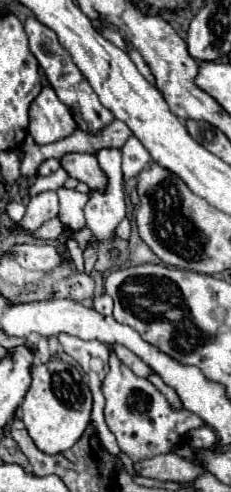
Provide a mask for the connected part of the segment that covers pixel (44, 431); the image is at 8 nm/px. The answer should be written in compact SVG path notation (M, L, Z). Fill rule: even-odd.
M49 360L47 364L35 364L31 368L31 388L21 404L21 420L35 442L45 454L59 454L69 450L87 430L91 422L91 390L85 376L71 364Z

